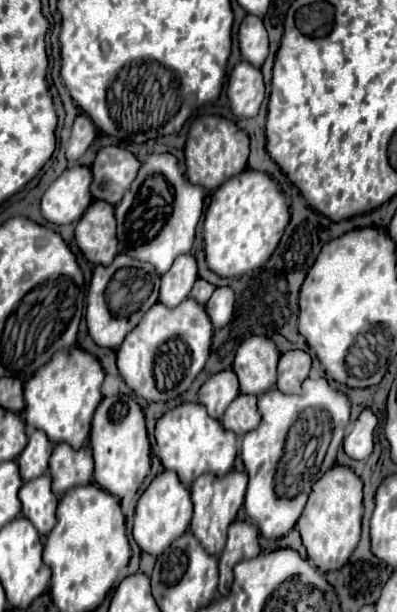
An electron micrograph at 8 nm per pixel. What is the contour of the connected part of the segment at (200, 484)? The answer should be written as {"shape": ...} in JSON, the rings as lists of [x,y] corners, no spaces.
{"shape":[[[230,471],[224,477],[204,473],[192,483],[190,493],[192,493],[192,501],[194,501],[194,515],[192,515],[190,531],[196,535],[200,545],[210,555],[220,555],[220,551],[224,549],[224,539],[226,539],[228,525],[234,521],[240,505],[244,503],[246,483],[248,483],[248,475],[244,471]]]}

